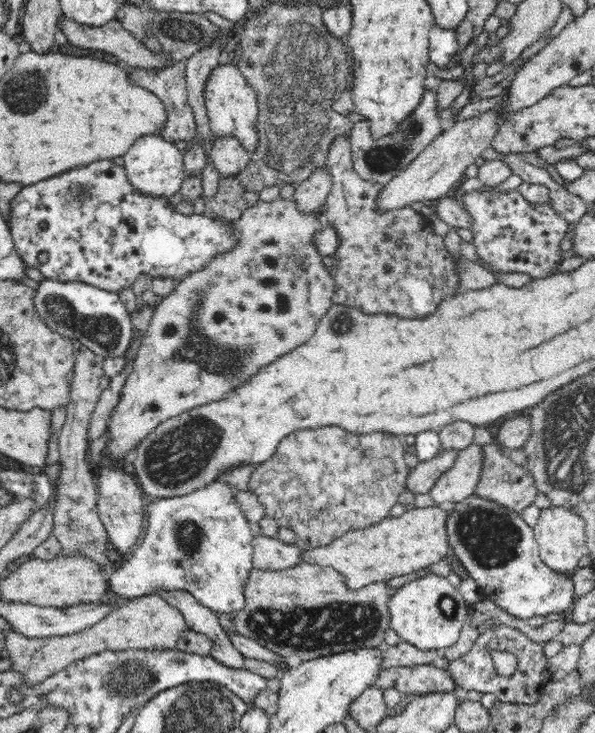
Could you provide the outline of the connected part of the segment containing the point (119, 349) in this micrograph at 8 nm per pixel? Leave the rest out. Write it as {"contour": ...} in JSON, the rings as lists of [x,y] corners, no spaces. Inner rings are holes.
{"contour":[[[39,281],[33,304],[42,321],[65,340],[80,342],[85,348],[105,359],[124,355],[132,344],[131,314],[120,301],[119,294],[101,290],[84,282]]]}

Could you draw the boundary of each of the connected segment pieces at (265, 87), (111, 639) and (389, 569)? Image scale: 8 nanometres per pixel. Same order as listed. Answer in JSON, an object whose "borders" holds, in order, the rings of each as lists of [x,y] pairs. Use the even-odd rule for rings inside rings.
{"borders":[[[[270,1],[254,12],[244,24],[244,31],[239,35],[237,68],[244,75],[246,82],[256,93],[259,110],[256,134],[258,144],[250,154],[248,166],[232,176],[221,176],[218,192],[205,204],[204,214],[210,218],[221,216],[225,220],[235,221],[250,208],[256,200],[254,191],[264,187],[264,176],[274,176],[274,184],[279,190],[282,185],[298,186],[314,171],[327,166],[327,154],[331,142],[340,135],[349,138],[355,124],[365,117],[357,113],[353,104],[353,64],[350,60],[349,46],[344,39],[332,37],[322,25],[323,9],[318,6],[284,5]]],[[[159,594],[130,599],[100,619],[92,629],[63,637],[28,638],[23,634],[6,634],[5,656],[10,661],[10,671],[22,677],[26,687],[36,686],[49,676],[67,669],[75,660],[88,658],[100,651],[168,650],[177,646],[180,635],[188,628],[182,613]]],[[[438,506],[416,507],[402,516],[388,516],[369,527],[352,529],[326,546],[305,546],[302,561],[340,571],[350,590],[357,591],[375,582],[387,583],[390,579],[425,569],[446,557],[449,547],[446,518],[448,512]]]]}

